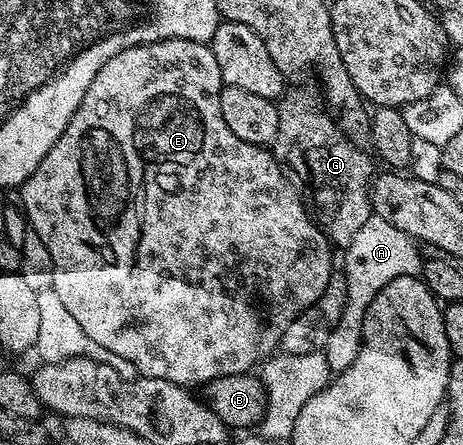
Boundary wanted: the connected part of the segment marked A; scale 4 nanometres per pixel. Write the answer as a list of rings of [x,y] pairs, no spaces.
[[[373,214],[372,218],[354,233],[350,245],[343,252],[344,268],[342,274],[348,292],[342,309],[342,317],[338,325],[330,333],[330,341],[326,341],[323,353],[329,362],[332,373],[345,371],[350,365],[354,365],[354,357],[358,357],[360,342],[364,339],[364,318],[374,301],[374,297],[390,281],[394,281],[403,275],[419,276],[422,271],[421,248],[408,236],[402,233],[402,229],[394,229],[390,221]]]

